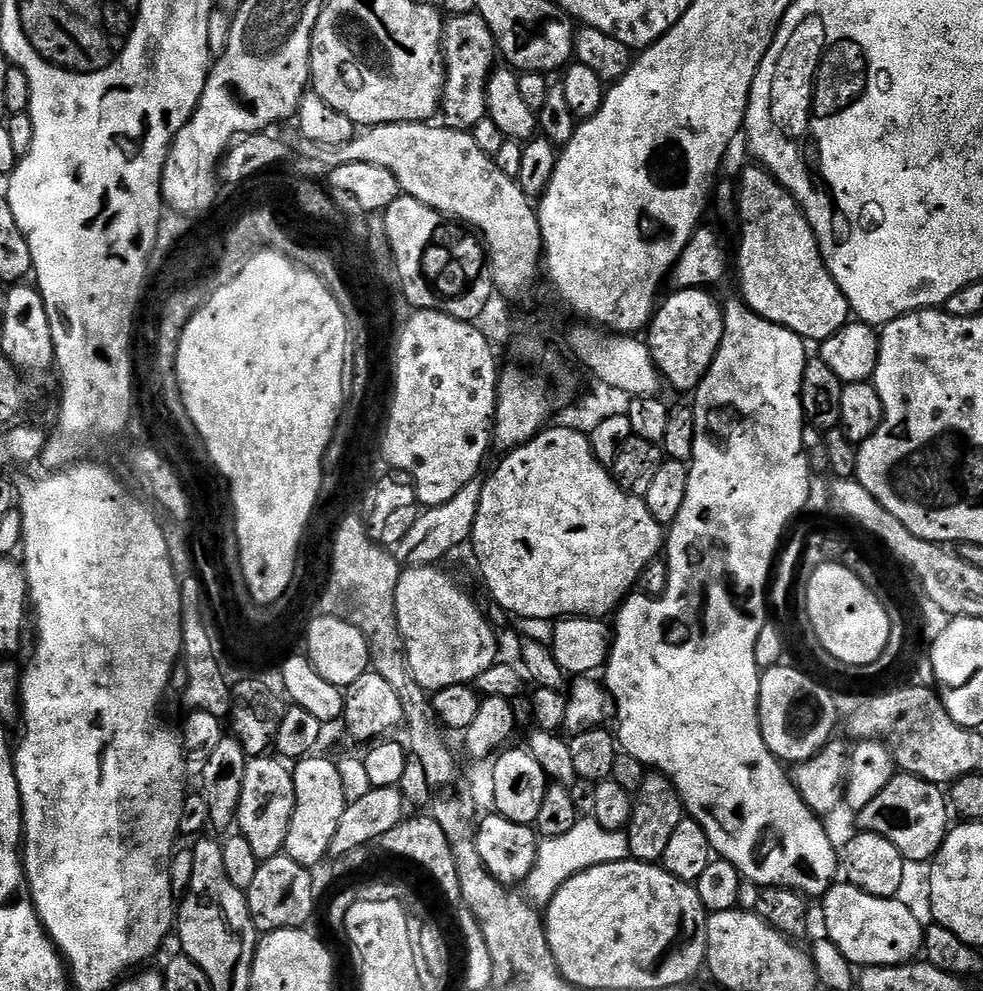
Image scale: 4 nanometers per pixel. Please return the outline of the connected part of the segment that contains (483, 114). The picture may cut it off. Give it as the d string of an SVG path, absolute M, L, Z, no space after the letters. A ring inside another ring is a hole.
M475 11L470 14L448 16L444 20L444 33L440 47L444 54L444 93L440 99L439 111L439 115L444 116L443 127L453 128L459 132L471 132L473 128L478 126L478 122L488 119L486 86L498 64L496 39L490 26L486 26L486 18L482 18L479 12Z

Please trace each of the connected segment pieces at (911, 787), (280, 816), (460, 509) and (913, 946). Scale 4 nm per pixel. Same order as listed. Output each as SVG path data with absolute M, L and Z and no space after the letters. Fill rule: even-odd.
M896 774L872 802L855 813L856 828L862 832L873 832L898 846L905 861L920 864L931 861L944 845L950 831L948 824L950 800L939 784L924 781L922 777Z
M272 754L253 756L249 759L246 774L242 778L242 798L236 811L235 823L238 825L239 835L244 836L246 842L250 842L254 854L261 861L284 852L286 834L290 830L290 818L294 814L296 799L293 769L286 765L288 764L283 759Z
M477 478L470 481L450 502L442 502L442 506L424 508L420 516L410 526L406 538L402 538L400 544L395 545L394 555L401 566L410 568L426 568L439 565L443 556L451 554L455 548L460 548L469 543L474 530L474 518L478 518L478 502L484 489L484 480Z
M836 882L824 893L822 903L824 903L824 928L828 931L825 932L827 939L832 940L834 946L838 946L838 950L842 950L842 954L854 966L866 969L906 964L915 957L912 956L915 952L921 951L925 925L920 924L914 918L914 914L896 898L866 894L860 888L855 888L853 884Z

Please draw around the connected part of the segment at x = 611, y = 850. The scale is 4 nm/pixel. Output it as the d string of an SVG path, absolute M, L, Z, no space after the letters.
M591 818L577 819L574 830L566 830L566 834L550 836L539 841L537 858L526 881L527 899L533 905L547 906L556 891L570 878L574 878L574 874L599 864L627 859L629 859L628 837L623 831L606 830Z

